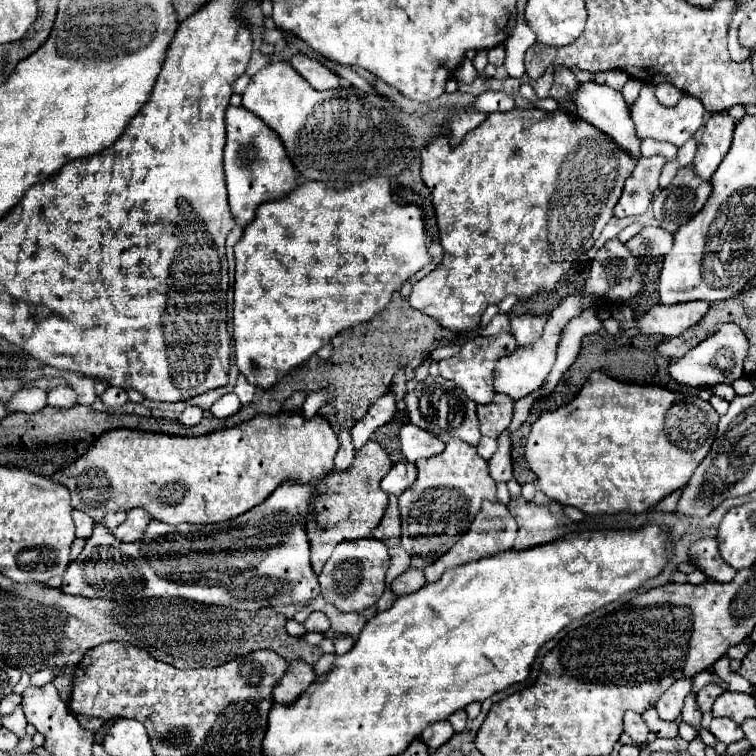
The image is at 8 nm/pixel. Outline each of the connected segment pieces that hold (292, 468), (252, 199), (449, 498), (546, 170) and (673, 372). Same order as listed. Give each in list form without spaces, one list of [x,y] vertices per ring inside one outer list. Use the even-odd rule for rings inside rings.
[[[299,412],[275,416],[259,414],[245,424],[191,438],[117,428],[101,434],[77,462],[57,472],[53,480],[65,484],[71,492],[73,508],[83,510],[95,522],[101,522],[107,512],[145,508],[153,518],[167,524],[211,524],[237,518],[261,504],[287,478],[311,482],[325,476],[333,468],[337,448],[339,440],[325,416],[315,414],[313,418],[303,418]]]
[[[229,106],[225,112],[227,124],[227,144],[225,144],[225,178],[227,178],[227,192],[229,192],[229,206],[237,226],[245,228],[253,218],[261,204],[273,202],[277,198],[285,198],[293,188],[299,186],[297,170],[289,156],[285,156],[285,146],[281,138],[267,126],[253,116],[243,106]]]
[[[457,438],[447,442],[445,450],[431,458],[415,462],[417,480],[399,494],[399,510],[403,518],[403,536],[415,534],[457,534],[467,532],[483,500],[495,502],[495,480],[489,474],[489,464],[477,450]]]
[[[515,108],[509,112],[489,114],[485,118],[485,122],[481,122],[475,130],[467,132],[467,136],[463,136],[463,140],[457,146],[451,146],[447,136],[435,138],[429,146],[425,146],[421,150],[421,176],[423,176],[425,186],[433,194],[433,208],[437,214],[437,226],[439,226],[441,246],[443,246],[445,254],[443,254],[441,264],[435,270],[431,270],[427,276],[423,276],[421,280],[417,280],[413,284],[409,304],[413,308],[419,308],[421,312],[425,312],[427,316],[433,316],[435,320],[439,320],[441,326],[445,326],[449,330],[467,332],[479,324],[481,314],[485,312],[485,308],[489,304],[499,304],[509,294],[515,294],[519,298],[529,298],[539,290],[553,290],[555,284],[559,282],[559,278],[573,266],[573,262],[577,262],[595,244],[601,230],[611,220],[613,206],[617,204],[617,200],[623,192],[623,184],[629,178],[629,174],[633,172],[635,164],[637,164],[637,158],[633,158],[633,156],[625,154],[625,150],[617,148],[613,138],[605,136],[601,130],[593,128],[589,122],[569,116],[567,112],[543,112],[543,110],[533,110],[533,108],[527,108],[527,110]],[[467,302],[473,302],[473,310],[469,310]]]
[[[725,324],[719,332],[715,332],[709,340],[697,344],[697,348],[689,350],[683,358],[669,364],[669,376],[683,386],[715,386],[715,384],[733,384],[743,378],[743,362],[749,352],[749,340],[741,332],[737,324]]]

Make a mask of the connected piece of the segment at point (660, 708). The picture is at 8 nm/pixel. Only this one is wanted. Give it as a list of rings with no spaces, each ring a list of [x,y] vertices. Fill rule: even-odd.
[[[677,680],[655,704],[659,718],[673,722],[679,718],[681,708],[683,708],[683,700],[685,696],[691,692],[691,680]]]

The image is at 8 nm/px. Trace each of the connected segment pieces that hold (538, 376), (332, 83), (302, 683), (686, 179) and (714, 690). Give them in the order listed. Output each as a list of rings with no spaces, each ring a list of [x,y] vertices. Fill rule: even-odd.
[[[545,330],[543,336],[533,344],[533,346],[527,346],[527,348],[517,348],[513,354],[509,356],[503,356],[499,362],[497,362],[497,368],[495,368],[495,376],[493,376],[493,386],[495,386],[495,392],[501,392],[501,394],[507,394],[511,396],[513,400],[519,400],[527,394],[531,394],[533,390],[541,388],[541,384],[545,382],[553,362],[555,362],[555,352],[557,352],[557,344],[559,344],[559,334],[561,330]]]
[[[297,54],[291,58],[291,66],[317,90],[329,90],[329,88],[339,88],[339,76],[323,66],[317,60],[311,60],[305,54]]]
[[[291,662],[285,676],[281,678],[281,682],[273,690],[273,700],[283,706],[291,706],[301,696],[301,692],[307,690],[307,686],[313,680],[315,680],[315,674],[309,664]]]
[[[681,168],[677,172],[677,176],[673,178],[673,182],[665,190],[659,190],[659,194],[655,196],[655,200],[653,200],[655,218],[659,220],[663,230],[675,234],[677,228],[687,224],[703,208],[703,204],[707,202],[709,196],[711,196],[711,184],[705,180],[699,180],[691,168]]]
[[[715,682],[707,684],[705,688],[701,688],[701,690],[697,692],[697,706],[699,706],[699,710],[701,710],[701,712],[709,712],[711,706],[713,706],[713,702],[715,702],[715,698],[717,698],[719,694],[723,694],[723,692],[725,692],[725,690],[723,690],[719,684],[715,684]]]

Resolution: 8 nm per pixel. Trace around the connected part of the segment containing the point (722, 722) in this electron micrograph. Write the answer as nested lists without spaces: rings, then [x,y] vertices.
[[[713,718],[709,732],[723,744],[731,744],[743,738],[743,730],[739,728],[739,724],[729,718]]]

